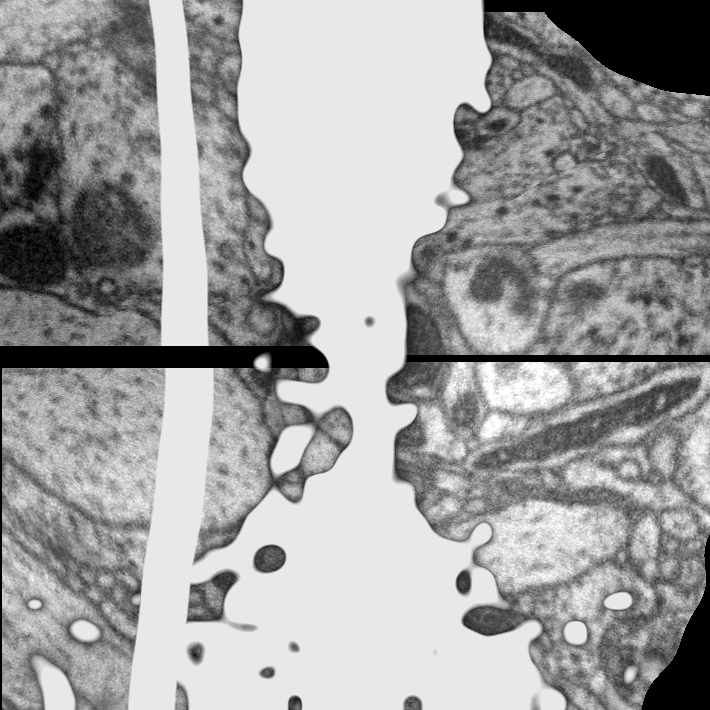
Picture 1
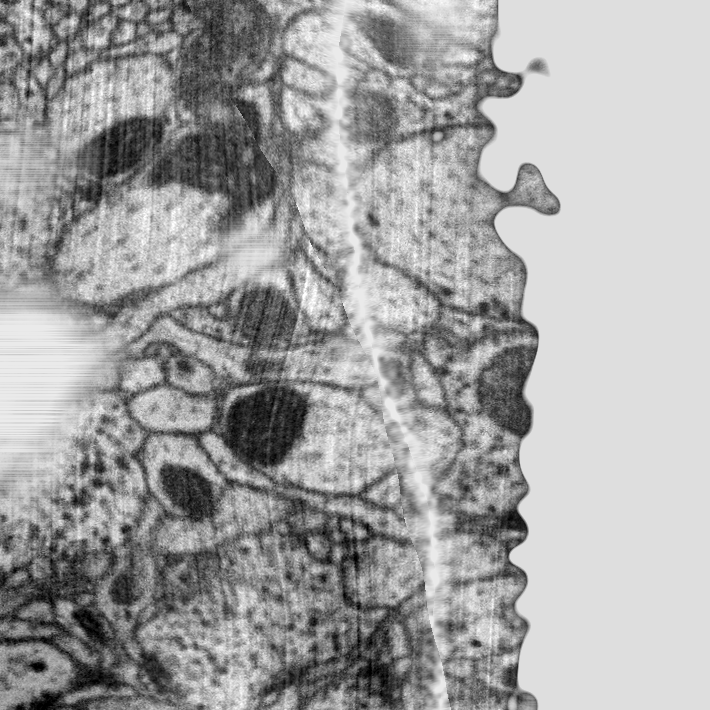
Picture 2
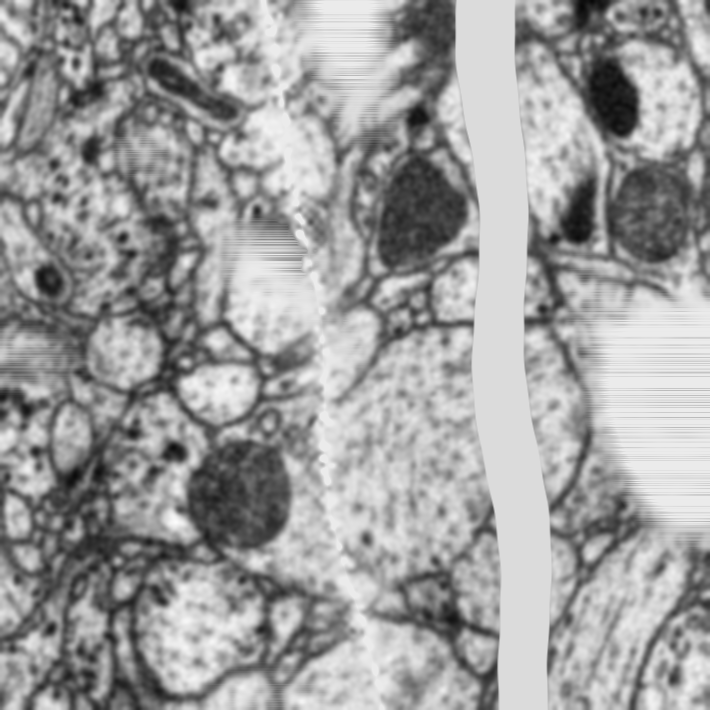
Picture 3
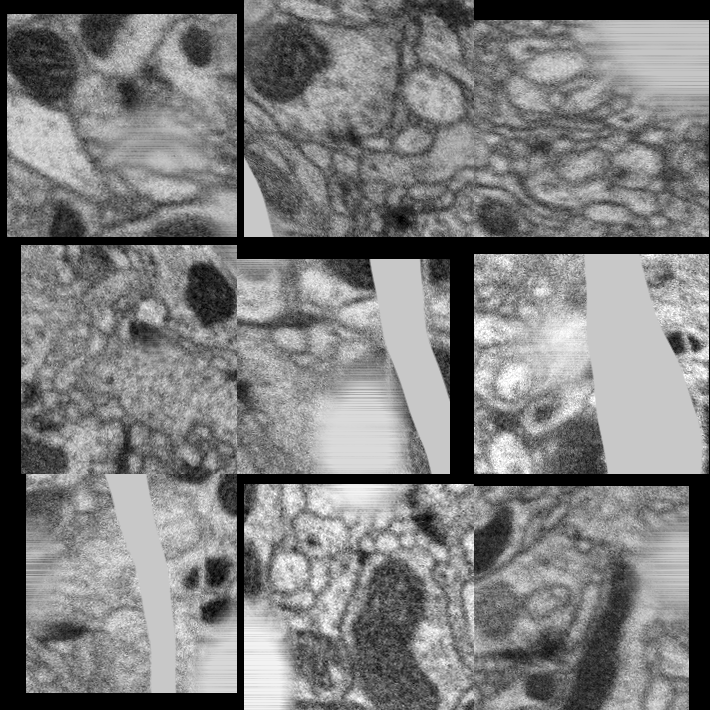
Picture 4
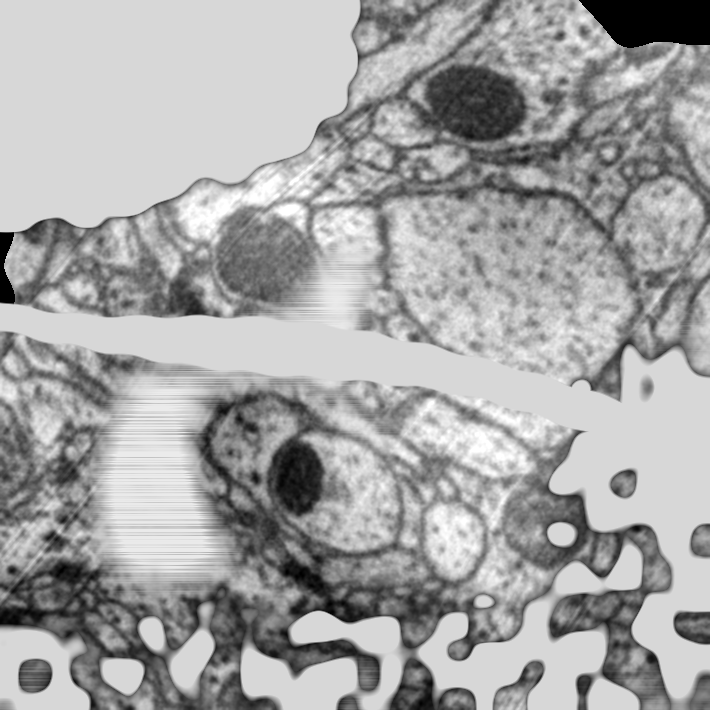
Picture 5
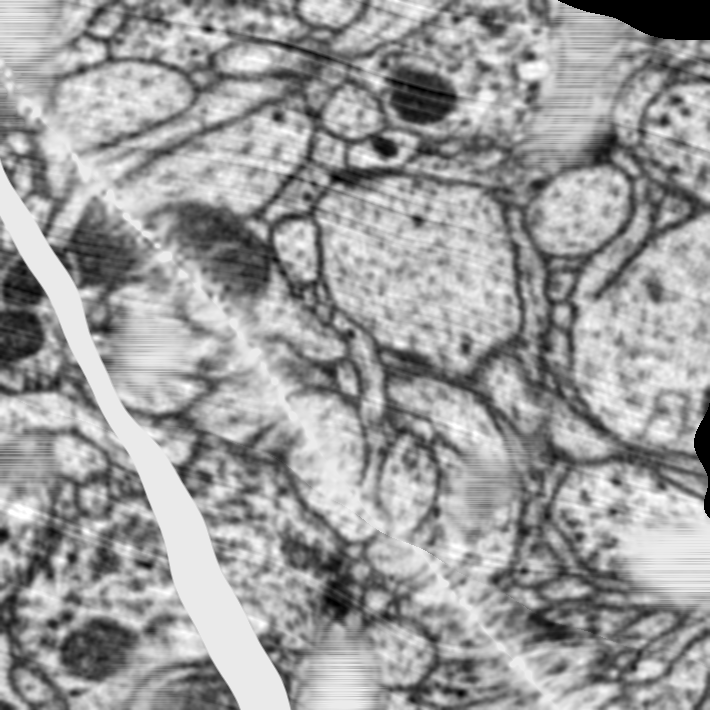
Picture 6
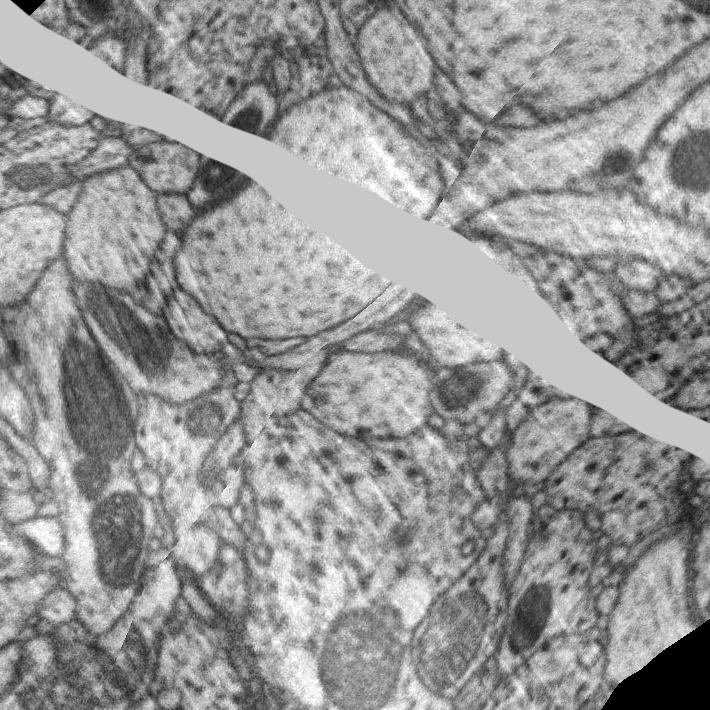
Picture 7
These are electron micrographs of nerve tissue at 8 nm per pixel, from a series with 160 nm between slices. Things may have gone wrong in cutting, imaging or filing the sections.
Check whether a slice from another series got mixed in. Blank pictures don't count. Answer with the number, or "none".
4

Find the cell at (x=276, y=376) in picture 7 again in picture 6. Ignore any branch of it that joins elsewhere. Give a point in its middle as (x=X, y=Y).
(x=231, y=414)

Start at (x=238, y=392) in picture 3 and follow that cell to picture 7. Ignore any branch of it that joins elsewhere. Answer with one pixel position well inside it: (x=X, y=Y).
(x=457, y=333)

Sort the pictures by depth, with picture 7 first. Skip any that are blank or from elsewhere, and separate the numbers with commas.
7, 6, 5, 3, 2, 1

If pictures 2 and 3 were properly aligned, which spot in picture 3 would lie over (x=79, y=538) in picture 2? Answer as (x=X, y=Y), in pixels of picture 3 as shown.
(x=204, y=34)

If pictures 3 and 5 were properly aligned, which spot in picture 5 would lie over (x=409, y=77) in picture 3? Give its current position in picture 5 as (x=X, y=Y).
(x=158, y=282)

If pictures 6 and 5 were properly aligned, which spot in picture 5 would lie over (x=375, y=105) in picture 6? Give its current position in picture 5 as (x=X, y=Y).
(x=431, y=120)

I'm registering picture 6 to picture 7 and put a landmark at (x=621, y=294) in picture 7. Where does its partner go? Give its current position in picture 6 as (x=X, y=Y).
(x=487, y=561)

